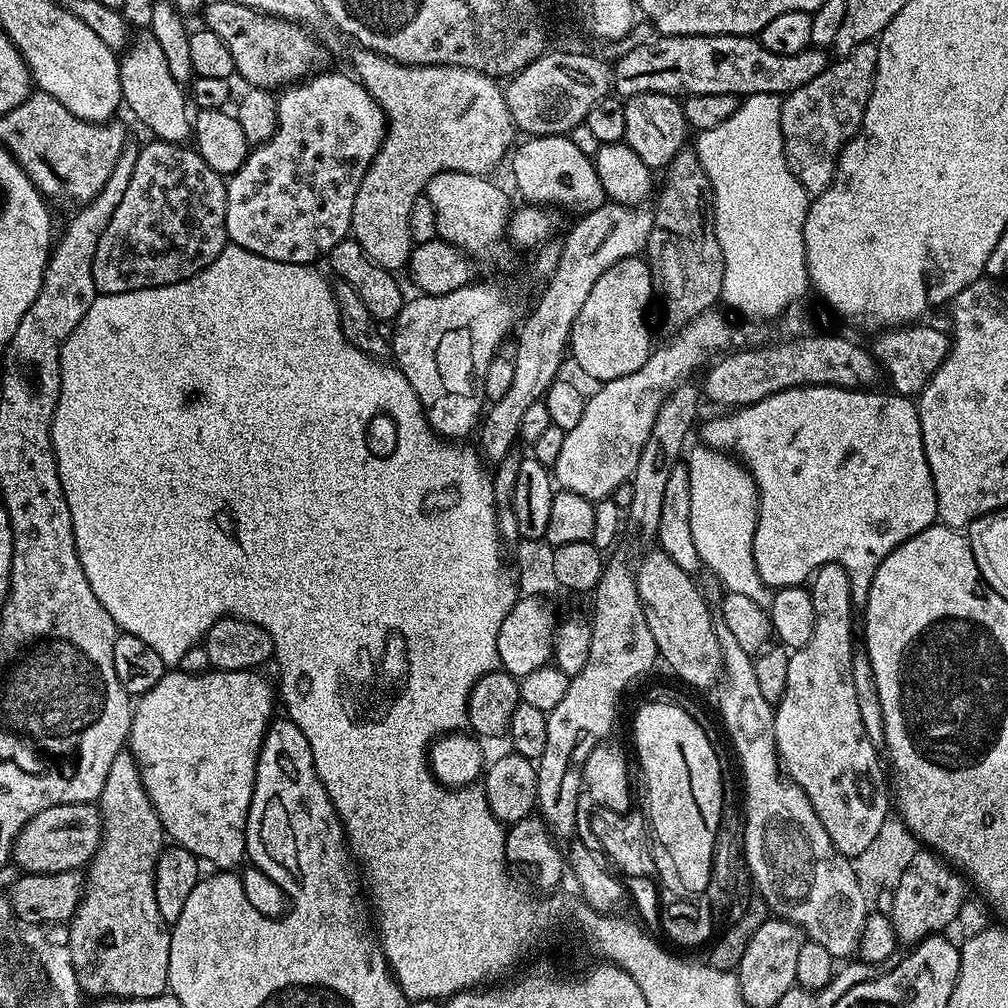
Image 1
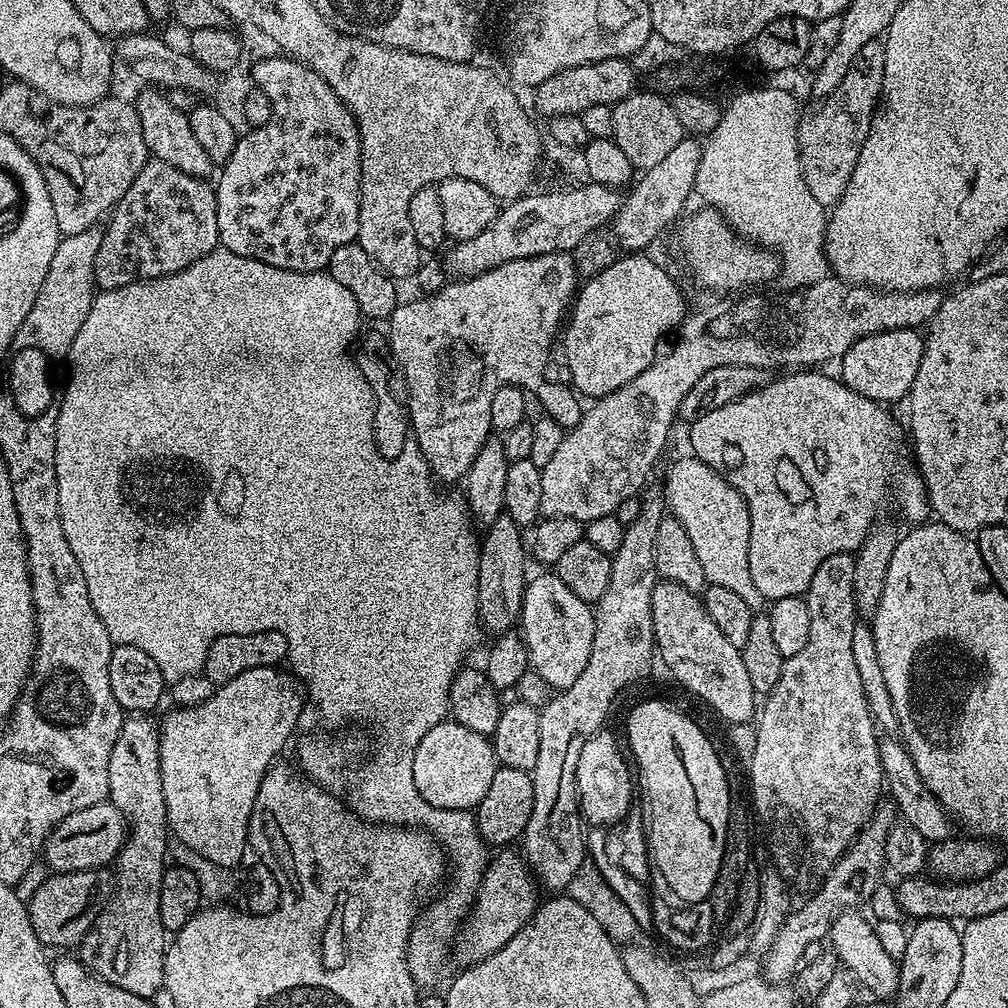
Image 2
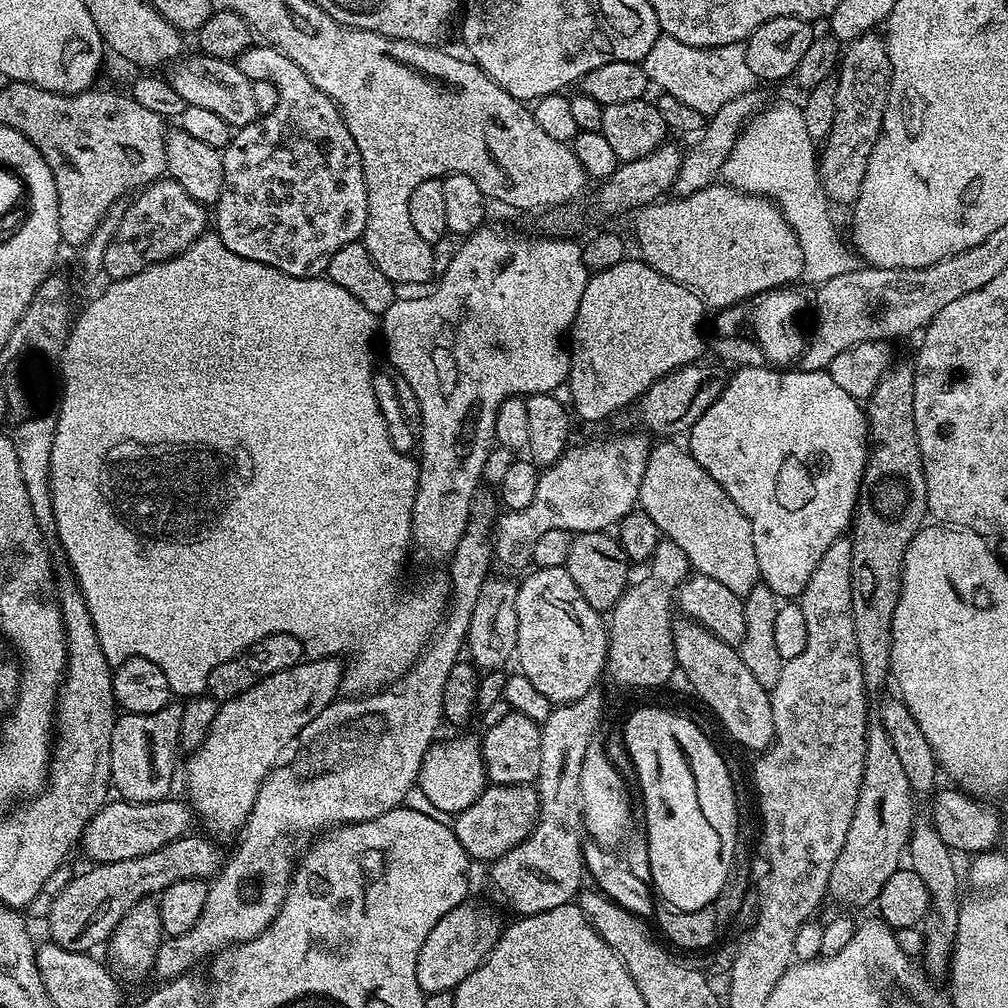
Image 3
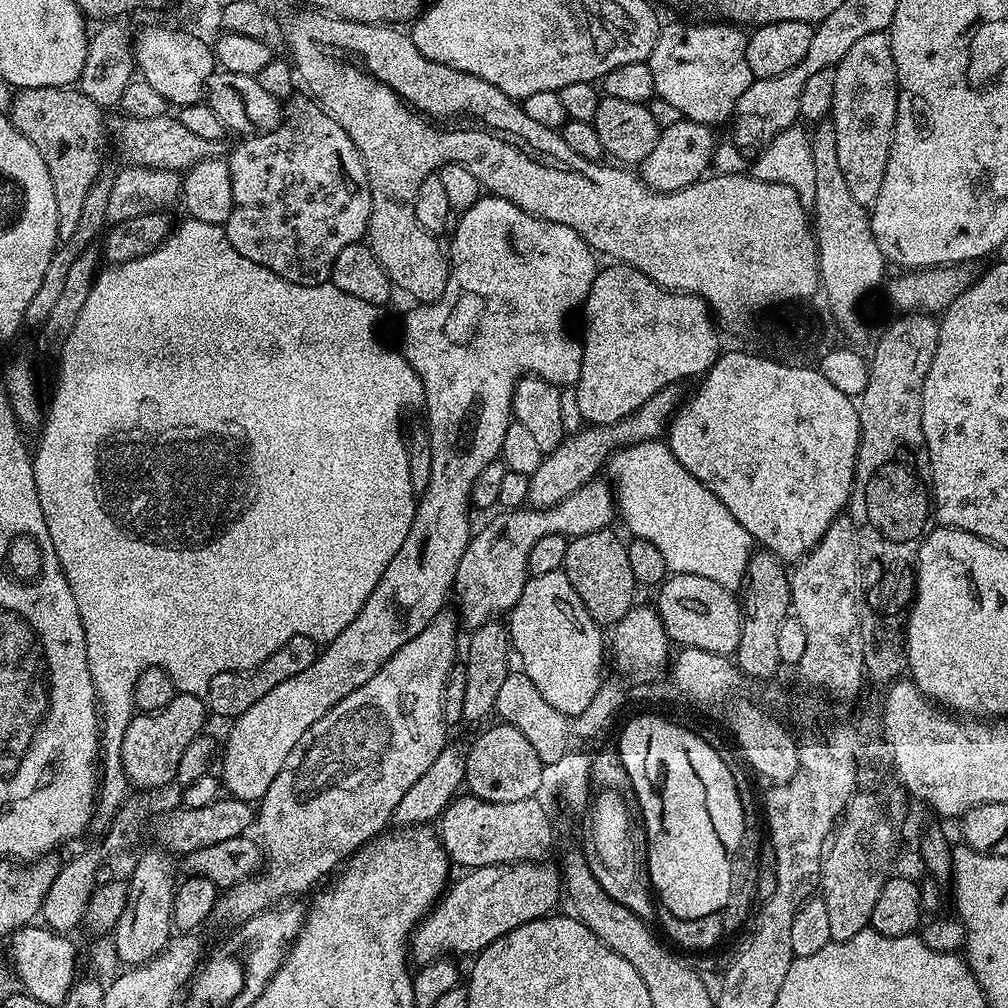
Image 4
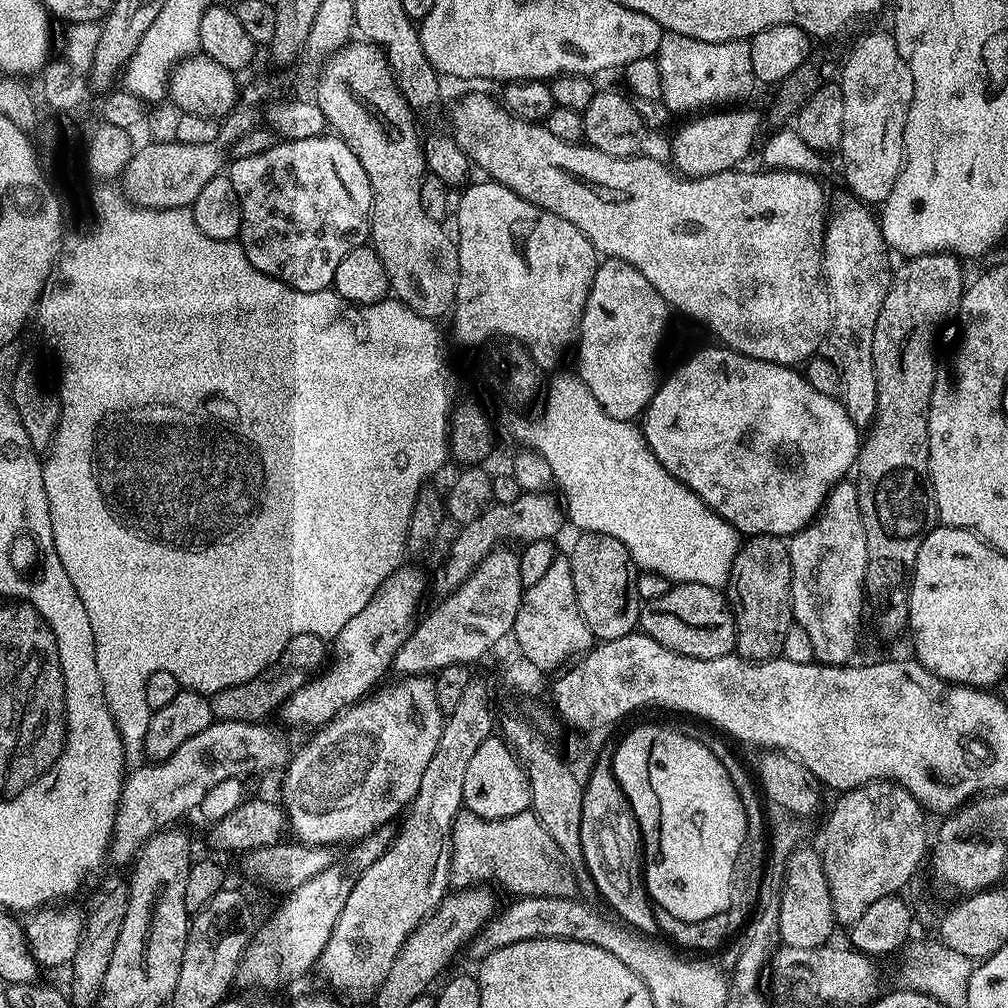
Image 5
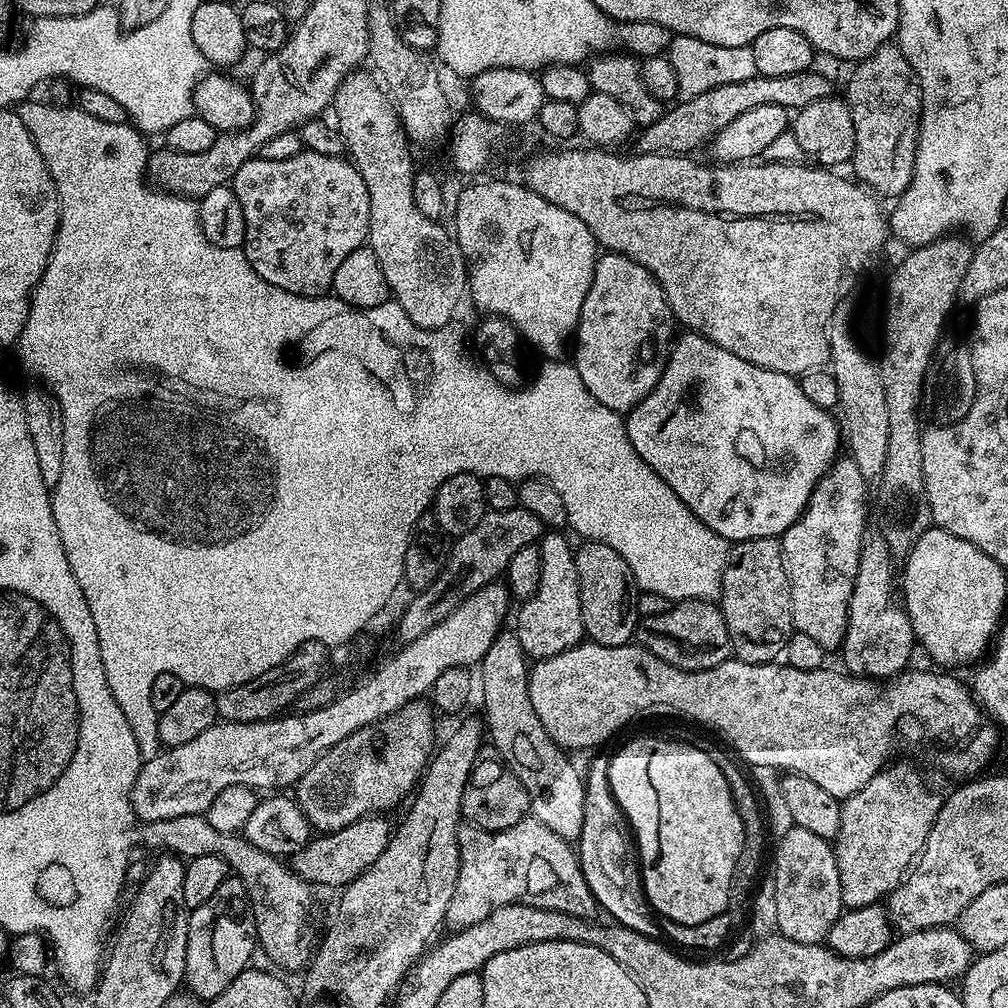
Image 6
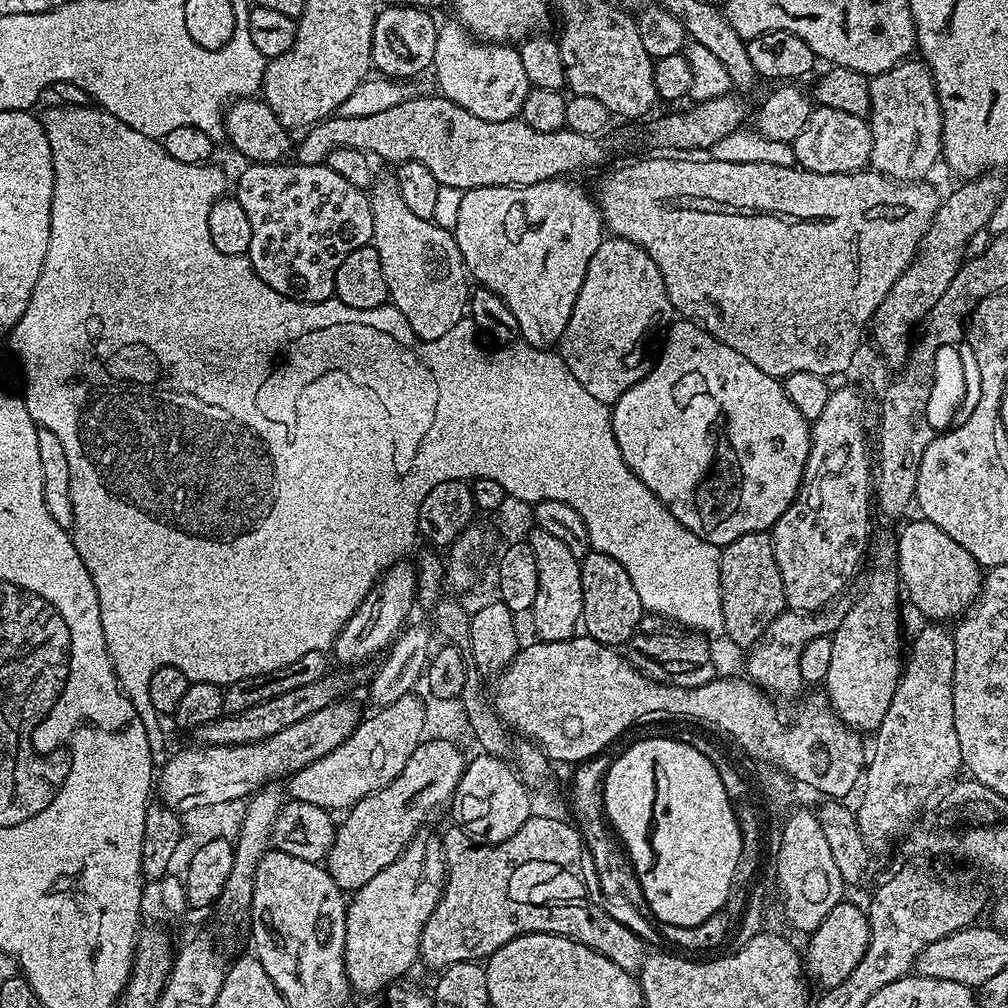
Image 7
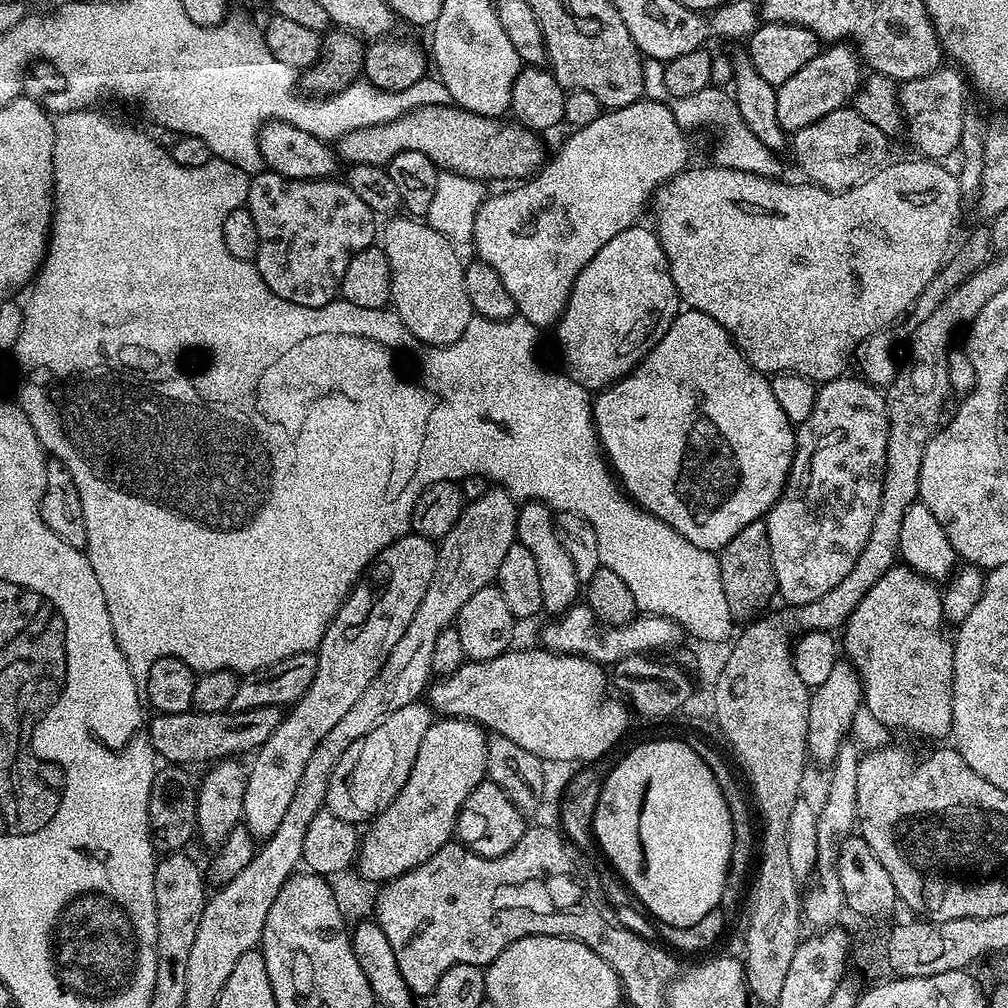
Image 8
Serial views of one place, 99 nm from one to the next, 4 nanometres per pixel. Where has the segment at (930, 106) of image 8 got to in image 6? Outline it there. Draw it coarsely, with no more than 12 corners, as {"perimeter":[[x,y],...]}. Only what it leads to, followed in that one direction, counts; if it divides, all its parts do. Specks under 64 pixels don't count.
{"perimeter":[[895,43],[855,65],[851,175],[899,198],[920,82]]}

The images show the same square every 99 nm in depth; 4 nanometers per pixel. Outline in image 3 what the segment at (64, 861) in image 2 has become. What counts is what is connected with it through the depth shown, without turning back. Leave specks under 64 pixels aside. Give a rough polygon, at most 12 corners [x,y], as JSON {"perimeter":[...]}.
{"perimeter":[[113,799],[79,847],[93,865],[136,860],[189,835],[183,799]]}

